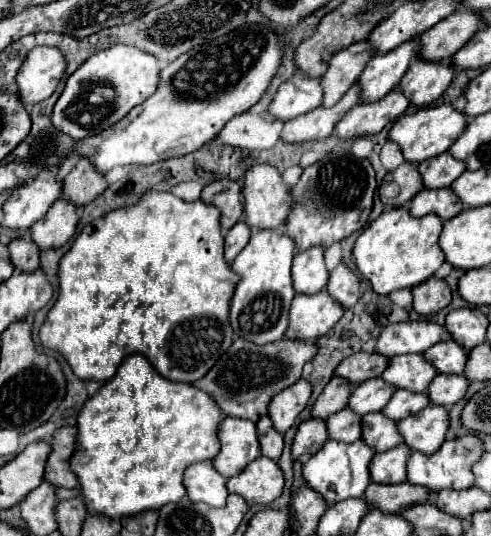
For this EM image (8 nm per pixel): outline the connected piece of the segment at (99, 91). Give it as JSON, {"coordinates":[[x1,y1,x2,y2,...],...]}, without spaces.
{"coordinates":[[115,43,105,51,91,55,69,79,55,103,53,125,57,131,71,135,73,139,85,139,97,135,113,123,121,121,135,105,153,95,159,83,159,63,155,55,141,51,139,47]]}

